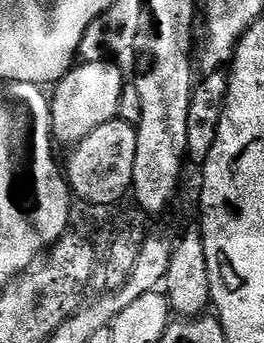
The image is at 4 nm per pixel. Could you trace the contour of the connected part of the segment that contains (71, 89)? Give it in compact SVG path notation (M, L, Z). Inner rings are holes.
M87 61L73 68L52 90L53 136L58 142L70 141L70 146L76 147L99 126L118 120L127 88L121 69L120 64L112 61Z

